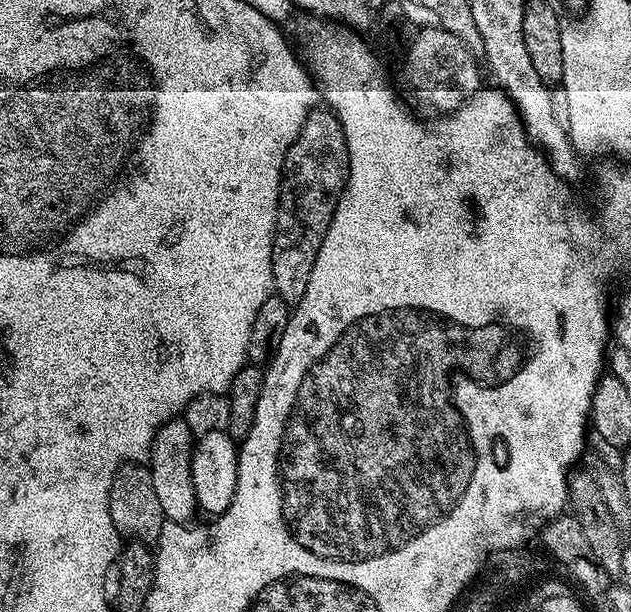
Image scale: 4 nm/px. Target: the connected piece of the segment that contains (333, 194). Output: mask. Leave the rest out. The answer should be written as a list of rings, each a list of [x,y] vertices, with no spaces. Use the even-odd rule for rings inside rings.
[[[316,108],[308,114],[297,140],[293,140],[283,161],[283,179],[279,185],[279,210],[275,214],[275,239],[271,249],[274,293],[292,308],[299,303],[301,296],[305,296],[305,288],[309,288],[309,276],[313,272],[317,252],[321,252],[325,232],[333,220],[339,197],[343,194],[343,189],[347,184],[349,152],[345,144],[343,129],[334,114],[321,110],[321,108]]]

